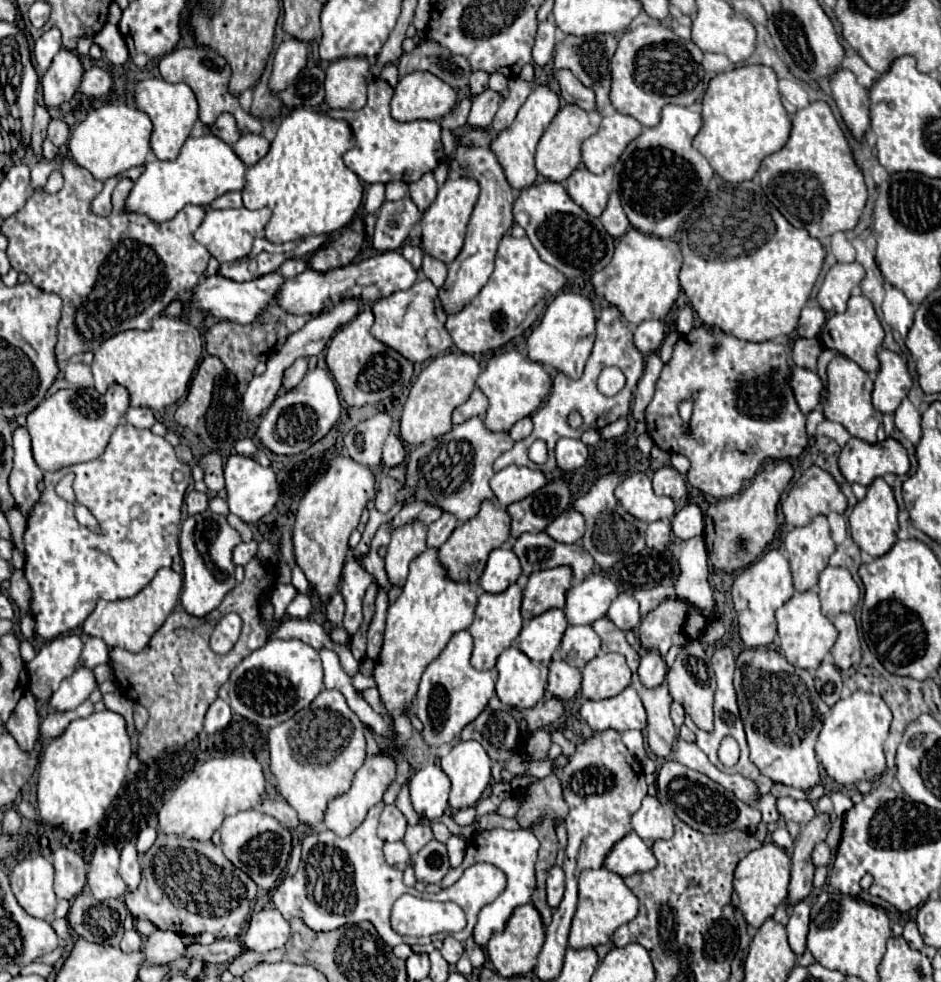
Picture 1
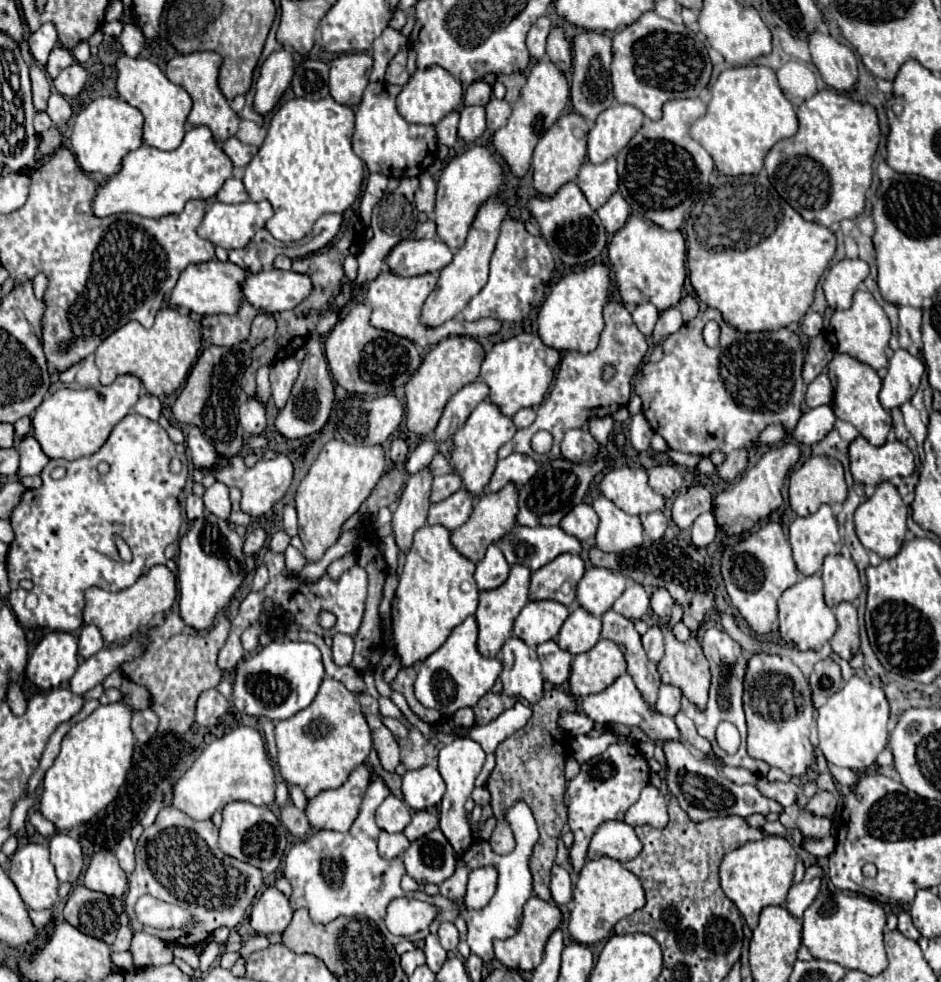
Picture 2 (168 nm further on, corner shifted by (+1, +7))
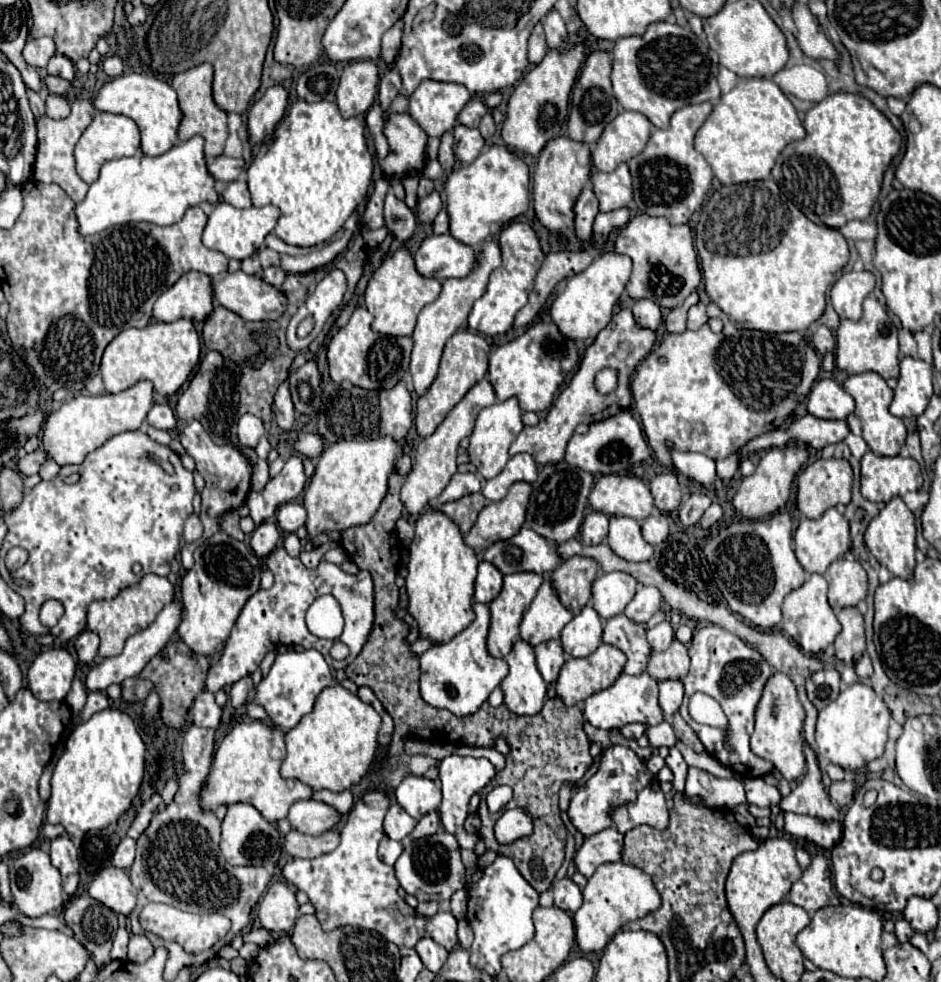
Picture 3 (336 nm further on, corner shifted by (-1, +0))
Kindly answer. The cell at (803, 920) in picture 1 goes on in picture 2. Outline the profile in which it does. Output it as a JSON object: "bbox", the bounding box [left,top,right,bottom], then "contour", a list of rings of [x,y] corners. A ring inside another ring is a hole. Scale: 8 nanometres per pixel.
{"bbox":[786,866,822,918],"contour":[[[810,866],[804,874],[804,880],[800,884],[794,884],[788,892],[786,898],[786,910],[794,916],[794,918],[802,918],[804,910],[814,902],[814,898],[820,892],[820,878],[822,878],[822,870],[820,866]]]}

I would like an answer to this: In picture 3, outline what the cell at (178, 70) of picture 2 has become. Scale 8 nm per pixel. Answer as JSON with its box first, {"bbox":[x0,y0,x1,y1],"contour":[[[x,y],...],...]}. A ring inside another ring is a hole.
{"bbox":[172,63,228,159],"contour":[[[208,63],[192,67],[184,73],[174,75],[172,87],[178,93],[178,103],[180,103],[180,111],[182,111],[182,121],[178,127],[178,139],[180,141],[188,141],[194,135],[202,135],[204,137],[204,155],[206,159],[214,159],[222,153],[226,137],[228,137],[228,127],[226,127],[226,113],[222,109],[216,107],[214,99],[212,99],[212,67]]]}

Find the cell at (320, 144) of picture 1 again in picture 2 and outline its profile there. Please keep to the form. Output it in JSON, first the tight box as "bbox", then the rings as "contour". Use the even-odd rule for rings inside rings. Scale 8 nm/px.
{"bbox":[244,98,364,242],"contour":[[[294,98],[288,100],[270,120],[268,136],[260,146],[258,154],[244,168],[244,186],[250,200],[268,200],[274,208],[274,216],[266,222],[266,230],[282,242],[300,240],[312,230],[312,224],[324,216],[338,212],[342,214],[346,208],[354,204],[360,194],[364,180],[364,164],[352,152],[350,136],[354,134],[354,112],[348,106],[334,102],[332,98],[324,100],[306,100]]]}

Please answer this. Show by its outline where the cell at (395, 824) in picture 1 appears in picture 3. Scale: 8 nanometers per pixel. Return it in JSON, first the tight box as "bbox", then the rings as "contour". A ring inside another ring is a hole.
{"bbox":[384,803,416,841],"contour":[[[398,803],[390,805],[386,819],[384,819],[384,831],[390,839],[402,841],[406,835],[412,833],[414,825],[416,825],[416,819],[412,819]]]}

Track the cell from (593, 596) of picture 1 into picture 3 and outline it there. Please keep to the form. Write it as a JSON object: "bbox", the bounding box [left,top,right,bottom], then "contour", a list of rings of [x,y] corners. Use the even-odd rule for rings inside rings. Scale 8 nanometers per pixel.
{"bbox":[592,573,638,619],"contour":[[[602,573],[592,585],[592,603],[600,617],[610,619],[620,615],[636,593],[638,581],[628,573]]]}

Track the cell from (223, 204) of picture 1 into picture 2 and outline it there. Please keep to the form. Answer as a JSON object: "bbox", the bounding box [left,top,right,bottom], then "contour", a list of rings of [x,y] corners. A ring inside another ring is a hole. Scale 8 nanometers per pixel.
{"bbox":[216,178,248,204],"contour":[[[230,178],[224,182],[224,186],[220,188],[220,192],[216,194],[216,200],[220,202],[230,202],[230,204],[238,204],[238,202],[246,202],[248,194],[244,190],[242,180],[238,178]]]}

